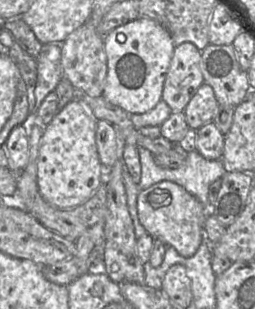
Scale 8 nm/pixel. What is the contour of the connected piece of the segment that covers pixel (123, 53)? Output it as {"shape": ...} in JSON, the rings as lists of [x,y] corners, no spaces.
{"shape":[[[139,17],[112,30],[103,37],[103,43],[107,75],[102,97],[128,114],[142,114],[153,109],[161,101],[175,48],[168,30],[153,19]]]}

